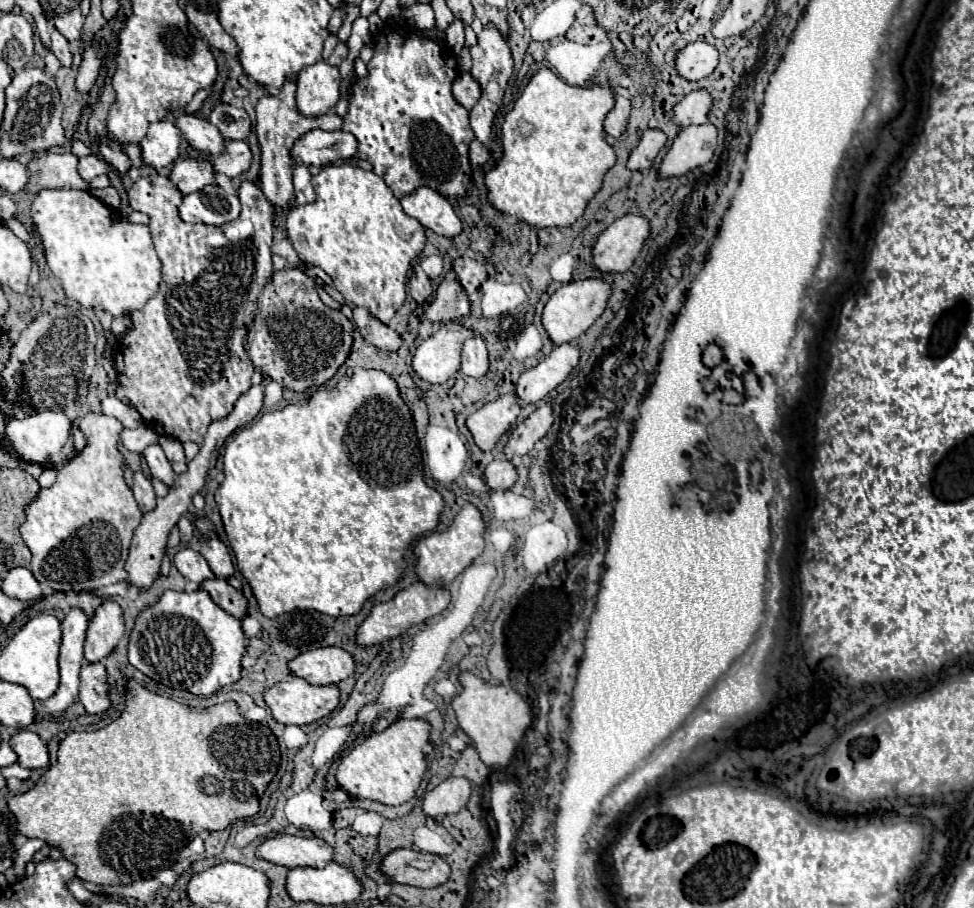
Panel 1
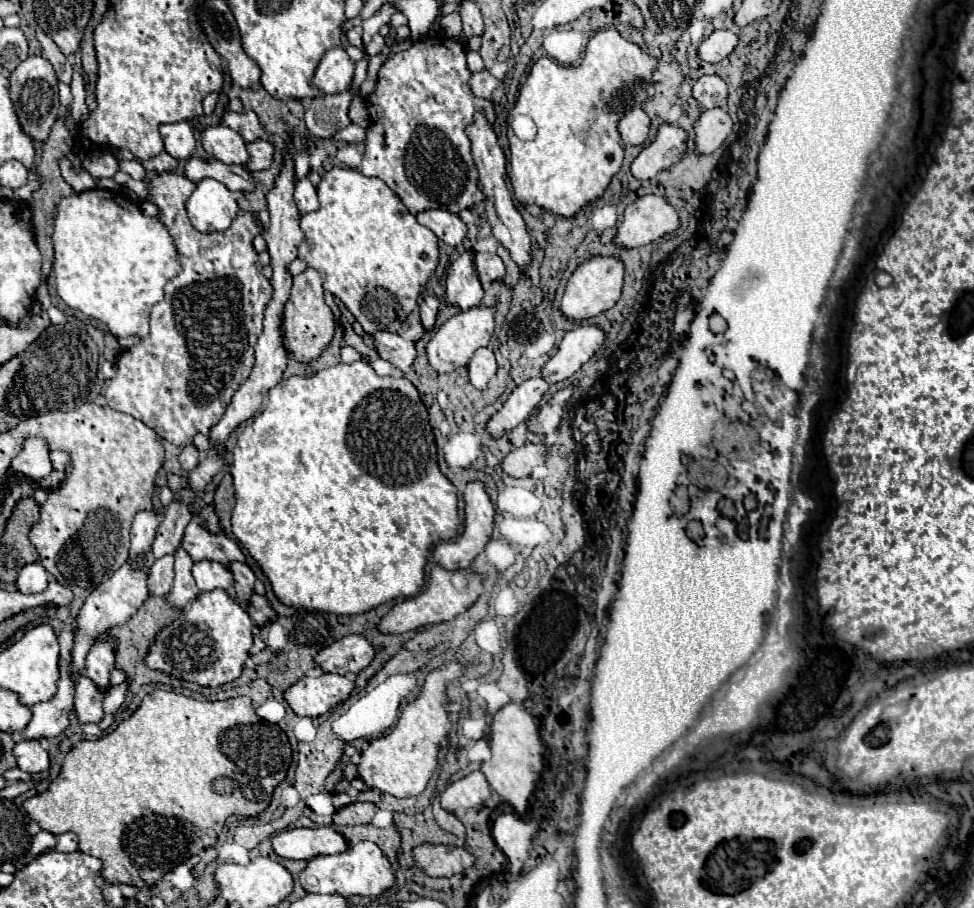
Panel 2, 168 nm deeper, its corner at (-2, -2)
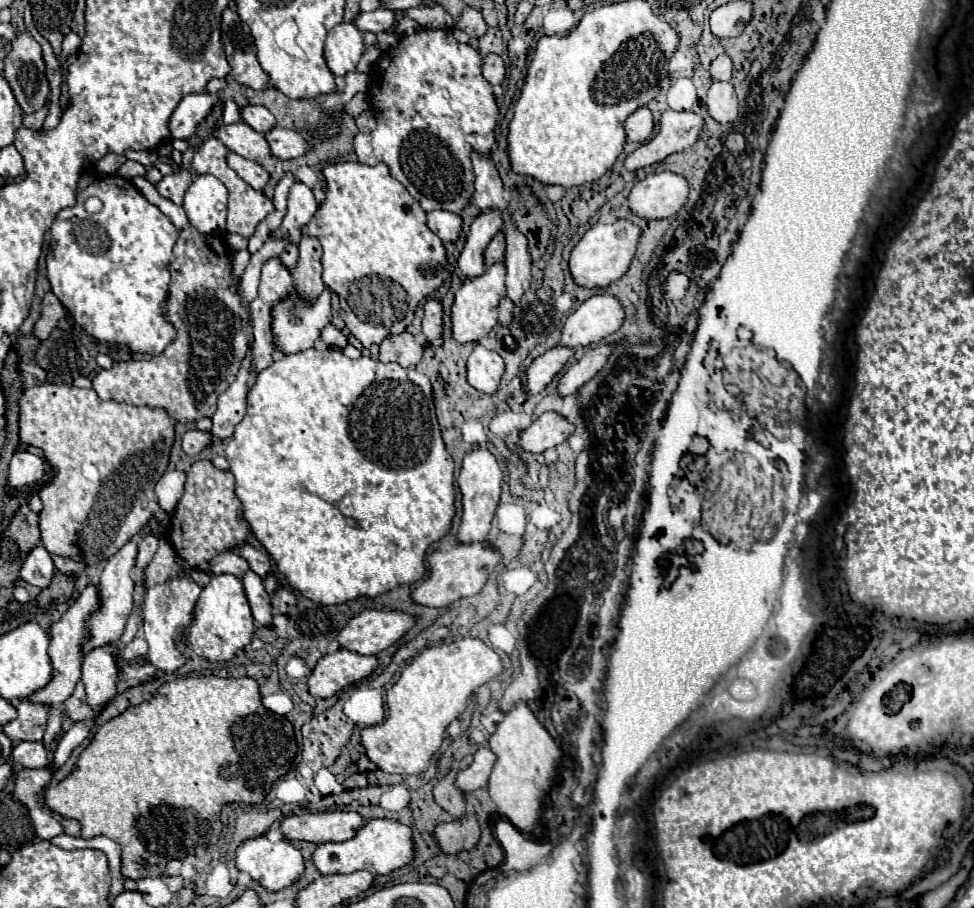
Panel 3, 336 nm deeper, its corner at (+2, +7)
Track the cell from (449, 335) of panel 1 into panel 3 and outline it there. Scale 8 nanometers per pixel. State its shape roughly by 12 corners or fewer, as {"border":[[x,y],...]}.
{"border":[[505,264],[465,280],[451,308],[457,342],[475,342],[497,324]]}

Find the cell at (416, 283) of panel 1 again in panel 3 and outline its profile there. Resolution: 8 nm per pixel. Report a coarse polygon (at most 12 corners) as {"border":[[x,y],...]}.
{"border":[[425,304],[423,334],[433,346],[443,346],[443,308]]}

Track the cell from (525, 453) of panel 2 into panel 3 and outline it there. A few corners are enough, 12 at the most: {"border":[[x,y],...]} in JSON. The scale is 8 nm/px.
{"border":[[545,412],[519,436],[525,452],[545,452],[575,432],[557,412]]}

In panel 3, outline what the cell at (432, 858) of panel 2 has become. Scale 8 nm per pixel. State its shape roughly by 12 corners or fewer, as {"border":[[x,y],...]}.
{"border":[[477,814],[439,824],[443,852],[471,850],[479,842]]}

